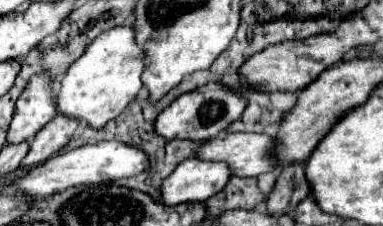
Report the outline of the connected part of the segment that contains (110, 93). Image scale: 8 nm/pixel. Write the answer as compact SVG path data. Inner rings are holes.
M133 25L103 31L97 39L93 39L85 53L71 63L57 93L57 109L63 115L87 121L95 129L105 127L105 123L123 113L141 91L143 67L147 65L143 59L143 49L135 43Z

